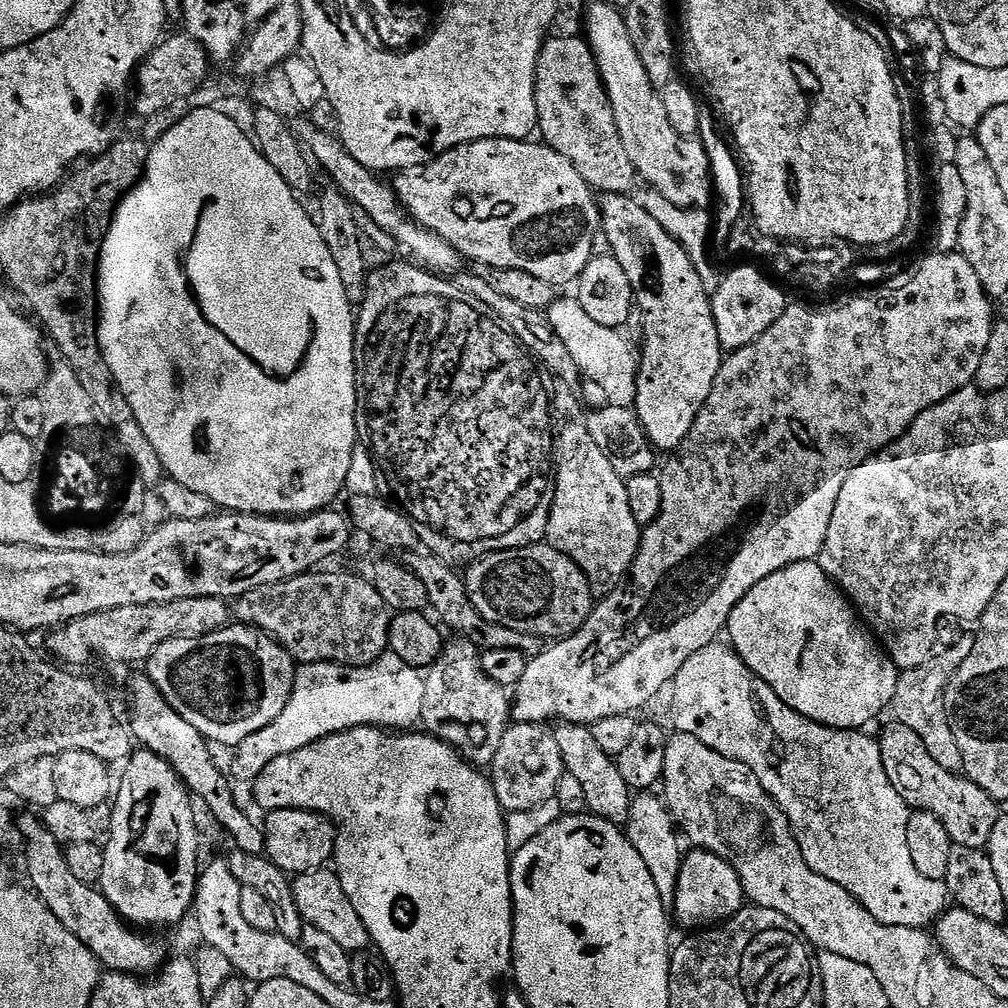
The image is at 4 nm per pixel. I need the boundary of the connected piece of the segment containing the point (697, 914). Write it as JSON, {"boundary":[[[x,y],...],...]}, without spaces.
{"boundary":[[[692,850],[683,857],[677,878],[674,920],[688,930],[707,930],[732,919],[745,907],[746,897],[741,890],[736,871],[712,852]]]}

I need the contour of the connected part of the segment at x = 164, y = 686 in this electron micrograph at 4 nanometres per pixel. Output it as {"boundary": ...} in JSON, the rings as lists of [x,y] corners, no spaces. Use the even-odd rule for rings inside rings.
{"boundary":[[[225,626],[220,631],[203,637],[202,642],[188,646],[188,649],[184,649],[185,641],[177,638],[158,646],[155,654],[146,661],[146,674],[152,679],[154,686],[158,686],[168,705],[183,720],[190,722],[190,726],[194,726],[194,730],[198,730],[198,734],[202,734],[205,740],[213,745],[225,744],[229,750],[235,749],[252,734],[258,734],[258,730],[270,726],[270,722],[274,722],[274,718],[278,718],[278,714],[286,710],[297,669],[292,655],[265,632],[247,626],[232,627]]]}

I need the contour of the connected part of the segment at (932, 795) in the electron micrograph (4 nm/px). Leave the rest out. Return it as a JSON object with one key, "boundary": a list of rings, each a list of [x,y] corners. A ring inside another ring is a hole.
{"boundary":[[[897,723],[891,727],[878,740],[882,766],[886,770],[886,778],[890,778],[905,804],[931,815],[939,827],[946,830],[953,845],[983,849],[992,837],[992,831],[996,829],[996,819],[1002,815],[1001,809],[996,809],[999,808],[997,801],[974,781],[942,770],[942,766],[930,758],[922,738],[918,738],[912,730]]]}

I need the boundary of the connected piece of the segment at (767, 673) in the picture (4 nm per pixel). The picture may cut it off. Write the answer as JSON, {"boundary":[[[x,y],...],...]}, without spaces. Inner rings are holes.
{"boundary":[[[816,560],[791,564],[770,574],[770,578],[762,578],[732,608],[726,636],[732,651],[757,680],[765,681],[790,710],[813,722],[822,722],[825,728],[863,729],[863,724],[891,705],[896,693],[895,662],[886,659],[877,641],[861,627],[848,597],[829,580]]]}

